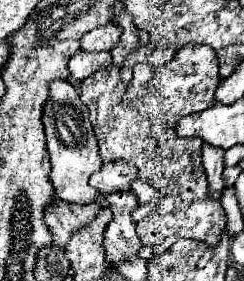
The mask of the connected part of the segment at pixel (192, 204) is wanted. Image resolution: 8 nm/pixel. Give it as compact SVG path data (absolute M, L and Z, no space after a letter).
M198 43L180 47L168 65L156 69L146 93L130 103L122 103L128 83L120 79L120 69L116 65L100 69L82 81L80 97L90 111L100 157L104 161L124 159L136 165L138 177L148 179L156 187L152 197L154 209L136 227L142 245L152 245L154 255L162 255L180 237L196 239L214 247L226 227L226 213L220 201L208 199L208 181L202 165L202 141L180 139L174 133L176 123L184 115L204 111L216 103L214 91L218 81L216 51Z

